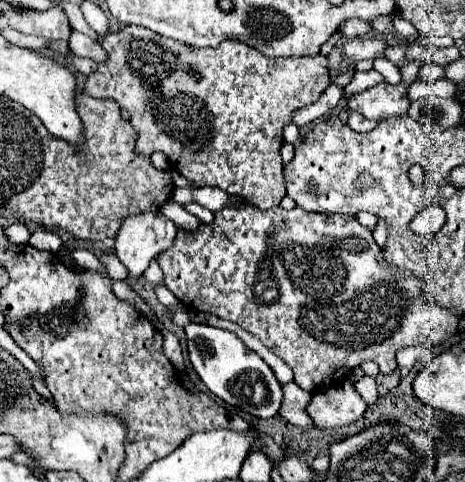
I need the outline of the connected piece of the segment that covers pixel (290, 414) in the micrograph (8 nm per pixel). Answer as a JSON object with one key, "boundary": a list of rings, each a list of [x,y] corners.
{"boundary":[[[293,381],[283,383],[281,389],[283,389],[283,403],[281,403],[279,415],[281,415],[283,419],[287,419],[289,423],[299,425],[299,427],[303,427],[303,429],[311,427],[313,423],[309,421],[309,415],[305,413],[305,405],[309,403],[311,393],[305,393],[305,391],[303,391],[297,383],[293,383]]]}

